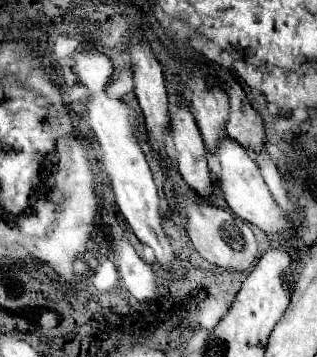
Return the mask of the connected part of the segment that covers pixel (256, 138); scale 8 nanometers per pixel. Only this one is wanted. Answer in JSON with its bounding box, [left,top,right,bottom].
[227,85,265,153]

